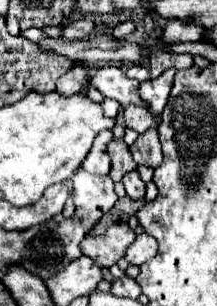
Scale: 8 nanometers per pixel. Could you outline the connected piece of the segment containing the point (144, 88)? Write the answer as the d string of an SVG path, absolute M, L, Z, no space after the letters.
M165 70L159 78L153 78L149 82L139 84L139 94L143 100L149 102L149 110L153 114L161 114L163 106L167 104L171 86L173 86L173 76L177 70Z

